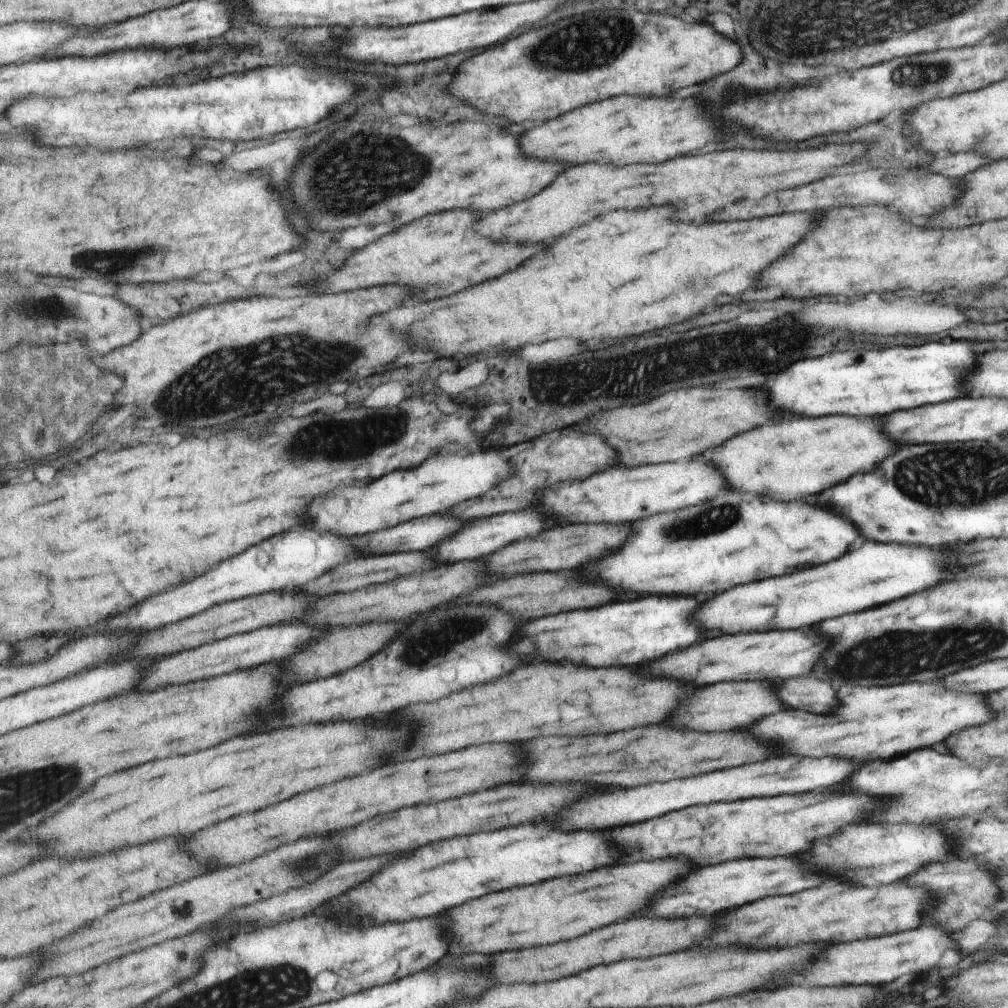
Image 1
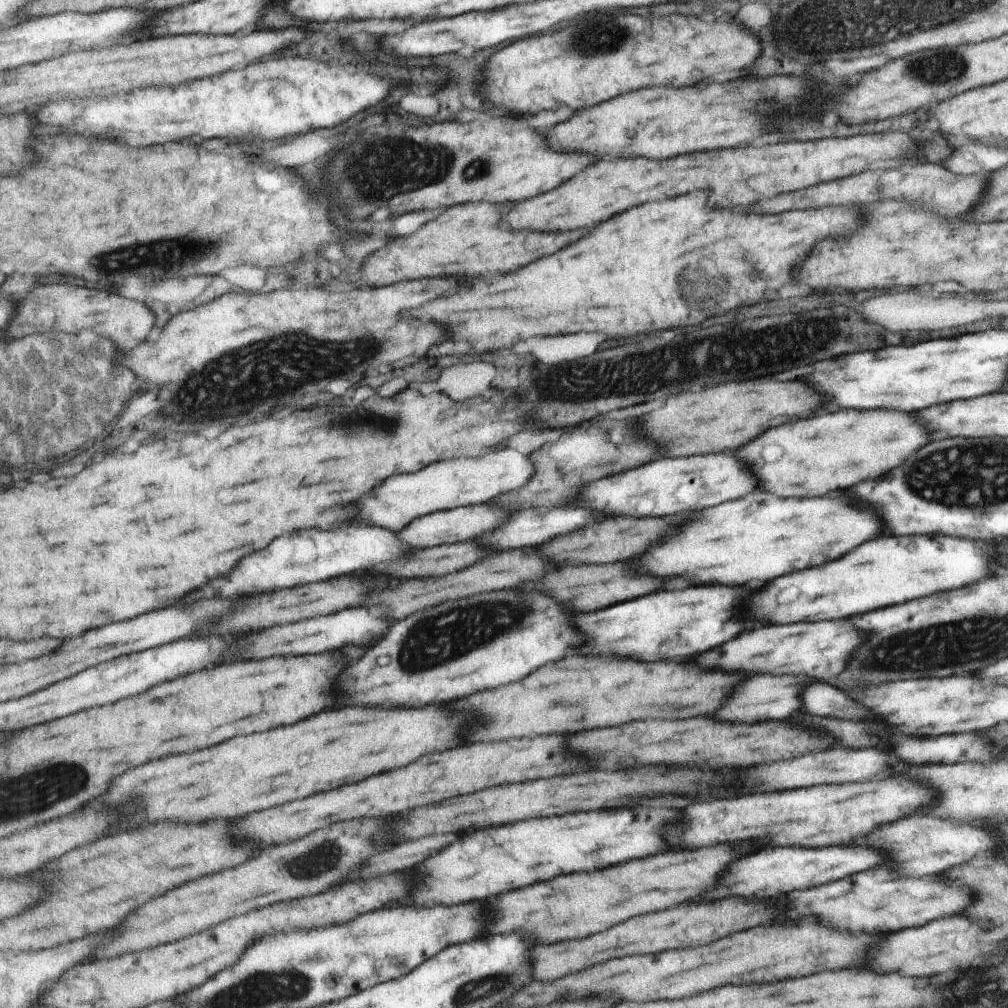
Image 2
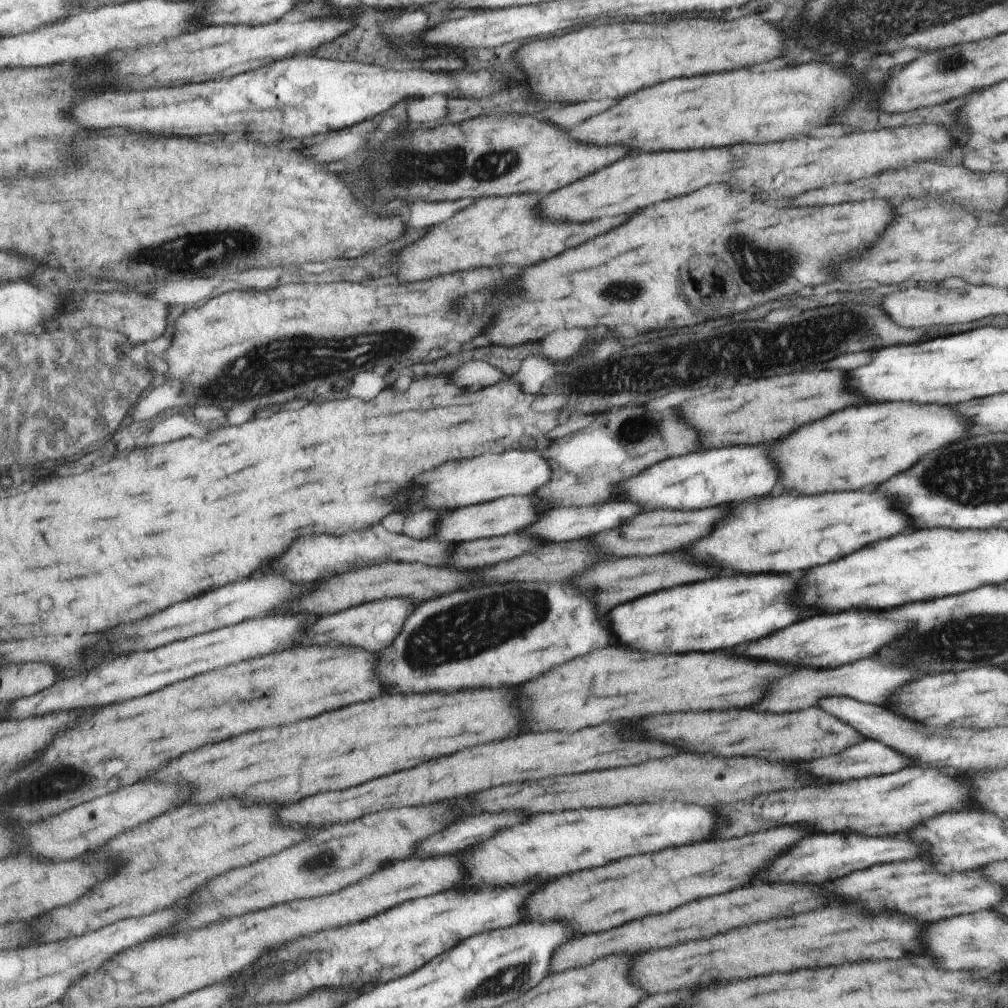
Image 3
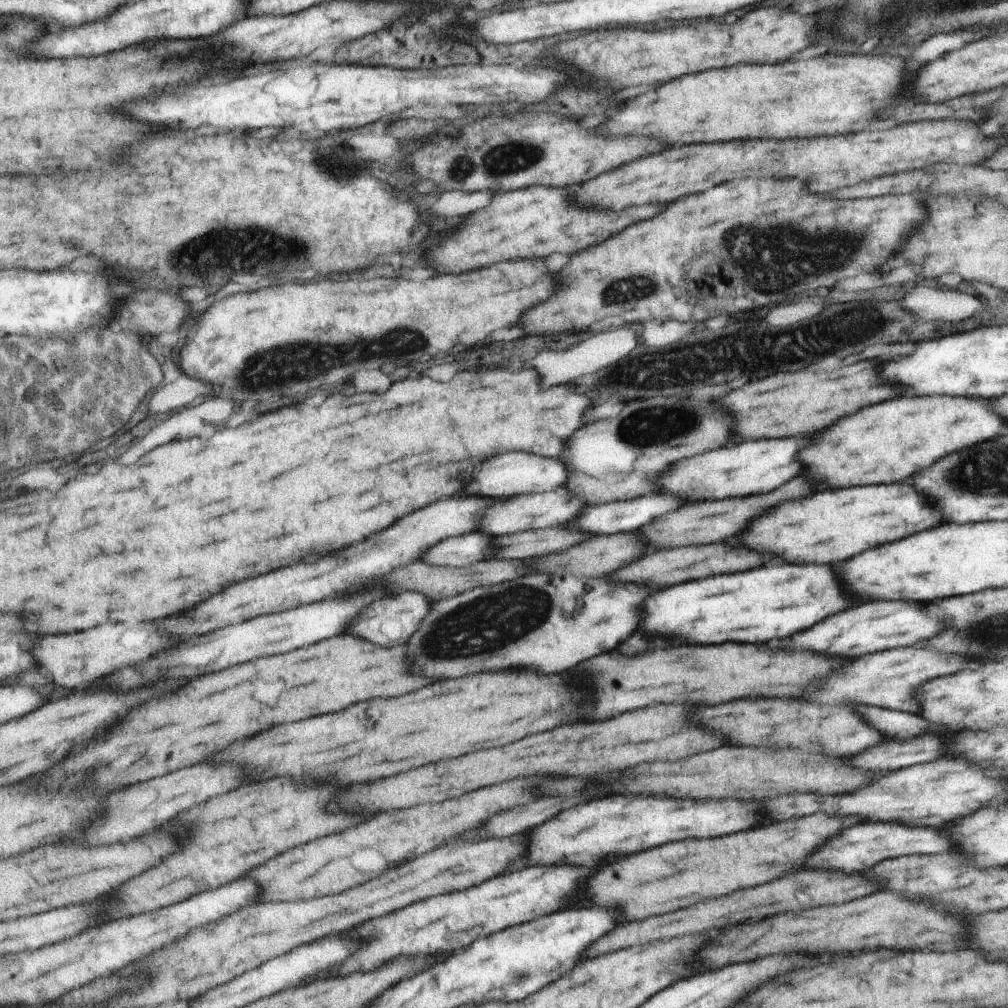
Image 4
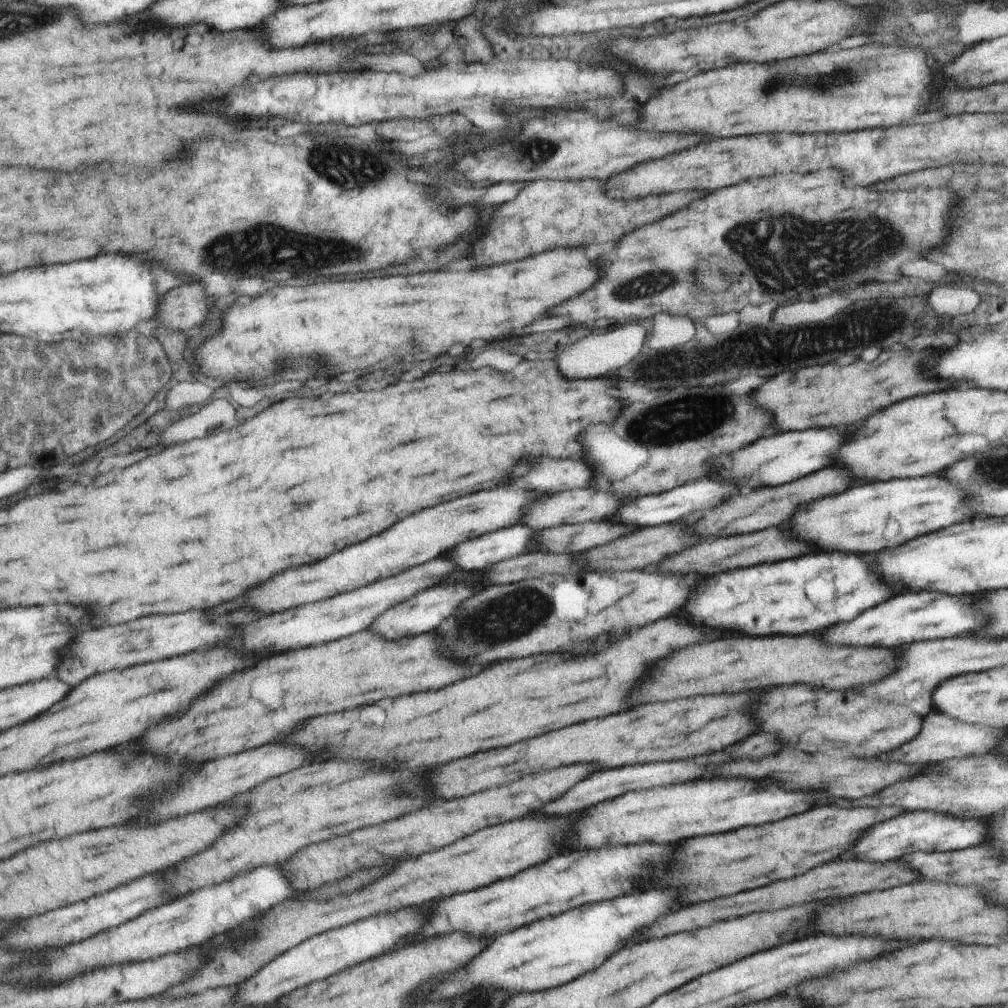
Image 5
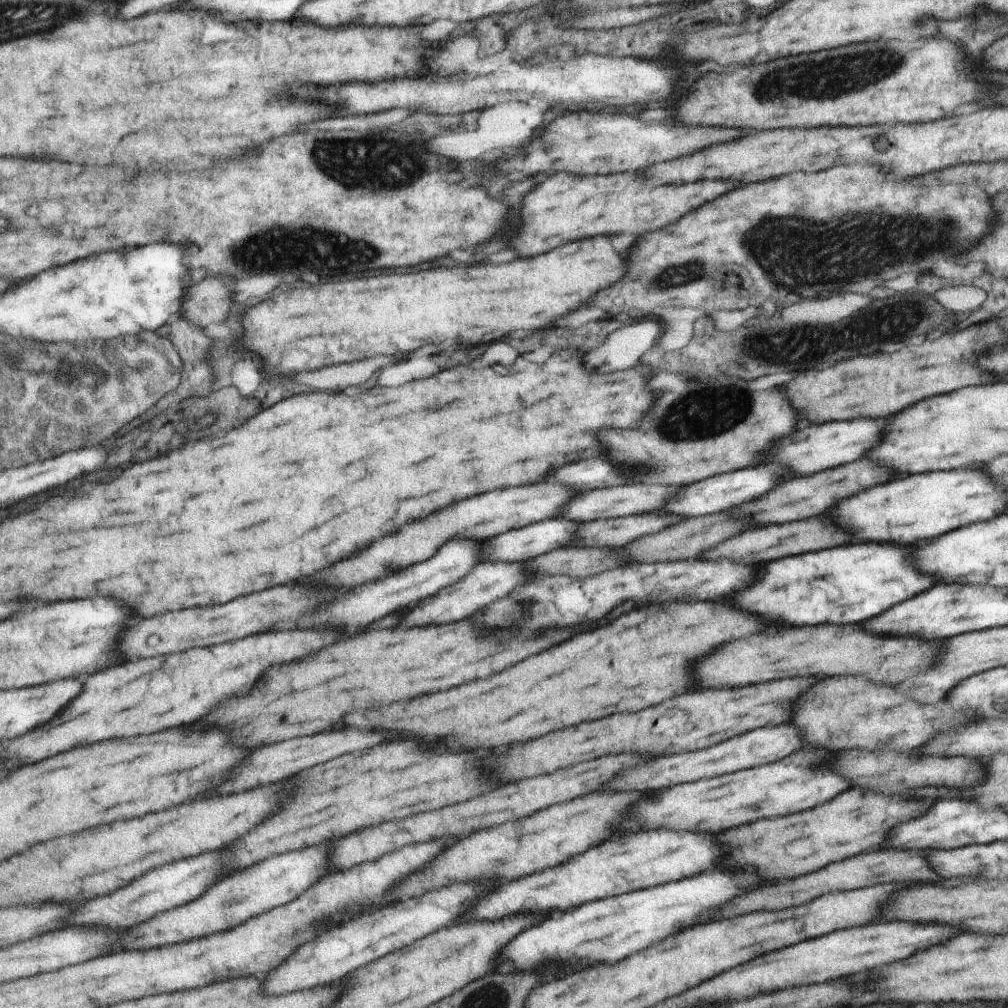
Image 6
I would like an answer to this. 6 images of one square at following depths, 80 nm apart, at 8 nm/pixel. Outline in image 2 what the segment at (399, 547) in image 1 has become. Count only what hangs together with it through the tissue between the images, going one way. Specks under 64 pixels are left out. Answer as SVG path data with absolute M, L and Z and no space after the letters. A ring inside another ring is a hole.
M467 506L467 508L455 508L455 510L447 510L447 512L433 512L429 516L423 516L419 520L413 520L407 528L403 528L399 532L399 538L405 540L407 544L415 546L415 548L429 548L429 546L439 546L439 544L453 544L453 542L463 542L463 540L471 540L473 536L481 534L481 530L489 530L491 526L495 526L503 516L507 516L507 512L503 510L493 510L487 506Z

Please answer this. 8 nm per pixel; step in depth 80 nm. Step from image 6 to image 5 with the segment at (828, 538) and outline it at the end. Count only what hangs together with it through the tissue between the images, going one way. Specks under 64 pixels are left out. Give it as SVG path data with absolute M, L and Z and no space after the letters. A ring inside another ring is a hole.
M767 528L763 532L753 532L753 534L741 534L741 536L731 536L731 538L711 538L703 540L699 544L693 544L677 554L671 554L663 558L659 564L655 564L655 572L675 572L679 576L683 574L717 574L725 570L735 570L735 568L745 568L745 566L755 566L761 562L777 562L783 558L793 558L795 554L805 554L813 552L813 548L807 548L805 544L797 540L787 540L781 532L781 528Z

